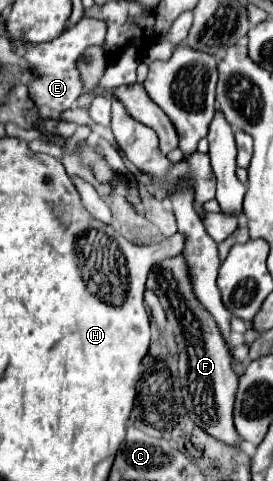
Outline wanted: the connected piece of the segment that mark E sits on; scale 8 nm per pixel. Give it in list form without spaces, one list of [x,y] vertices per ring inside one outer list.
[[[82,18],[74,28],[64,30],[62,36],[54,38],[52,42],[46,44],[22,44],[24,46],[24,58],[30,62],[32,70],[38,74],[38,78],[30,84],[30,96],[40,108],[50,110],[52,114],[60,114],[68,110],[78,96],[82,94],[82,80],[78,80],[78,70],[74,68],[74,60],[90,46],[98,44],[102,46],[102,40],[106,36],[106,24],[100,20],[90,20]]]

